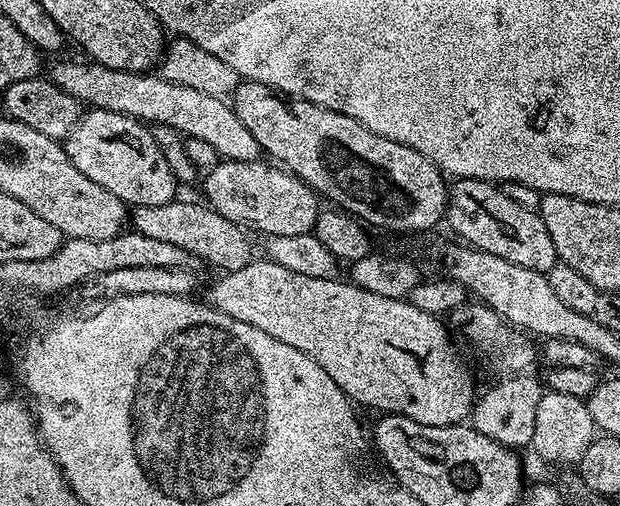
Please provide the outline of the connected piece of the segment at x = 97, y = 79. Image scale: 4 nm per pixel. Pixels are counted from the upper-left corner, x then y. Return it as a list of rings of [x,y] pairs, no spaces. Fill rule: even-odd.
[[[80,60],[58,61],[50,72],[50,78],[66,94],[79,100],[81,105],[114,110],[148,126],[170,126],[185,138],[198,138],[214,146],[217,157],[226,160],[261,159],[262,153],[258,142],[254,142],[254,134],[246,130],[246,125],[239,120],[238,114],[234,114],[227,99],[214,98],[190,86],[178,86],[159,74],[114,70],[95,62]]]

